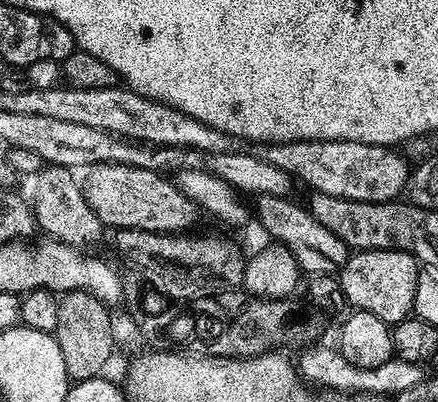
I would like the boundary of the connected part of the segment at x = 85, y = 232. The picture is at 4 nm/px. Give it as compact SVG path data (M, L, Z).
M64 165L43 166L35 174L32 181L34 197L32 196L32 210L37 226L47 232L47 236L67 243L76 248L92 247L104 232L104 226L92 212L85 198L83 186L75 179L75 172Z

